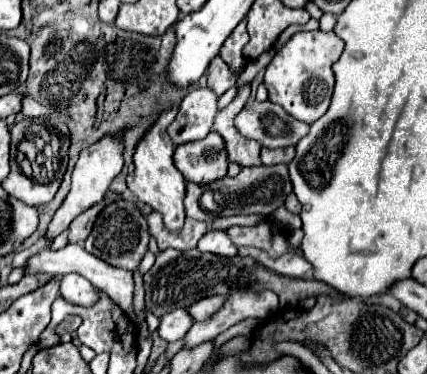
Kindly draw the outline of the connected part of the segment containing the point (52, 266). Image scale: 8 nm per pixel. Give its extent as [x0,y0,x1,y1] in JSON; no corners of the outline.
[24,245,140,323]

